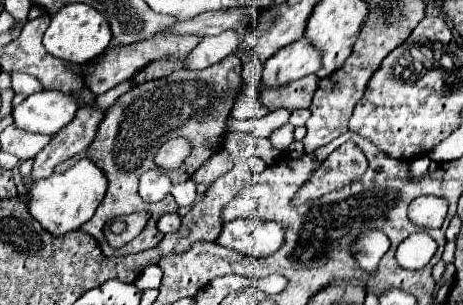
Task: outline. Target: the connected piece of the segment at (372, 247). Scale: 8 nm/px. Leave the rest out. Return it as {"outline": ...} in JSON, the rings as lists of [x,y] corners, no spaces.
{"outline":[[[372,229],[372,231],[364,231],[364,233],[360,233],[360,237],[356,237],[356,241],[350,245],[350,253],[364,273],[374,275],[378,269],[378,261],[388,251],[388,247],[390,247],[388,237],[376,229]]]}

